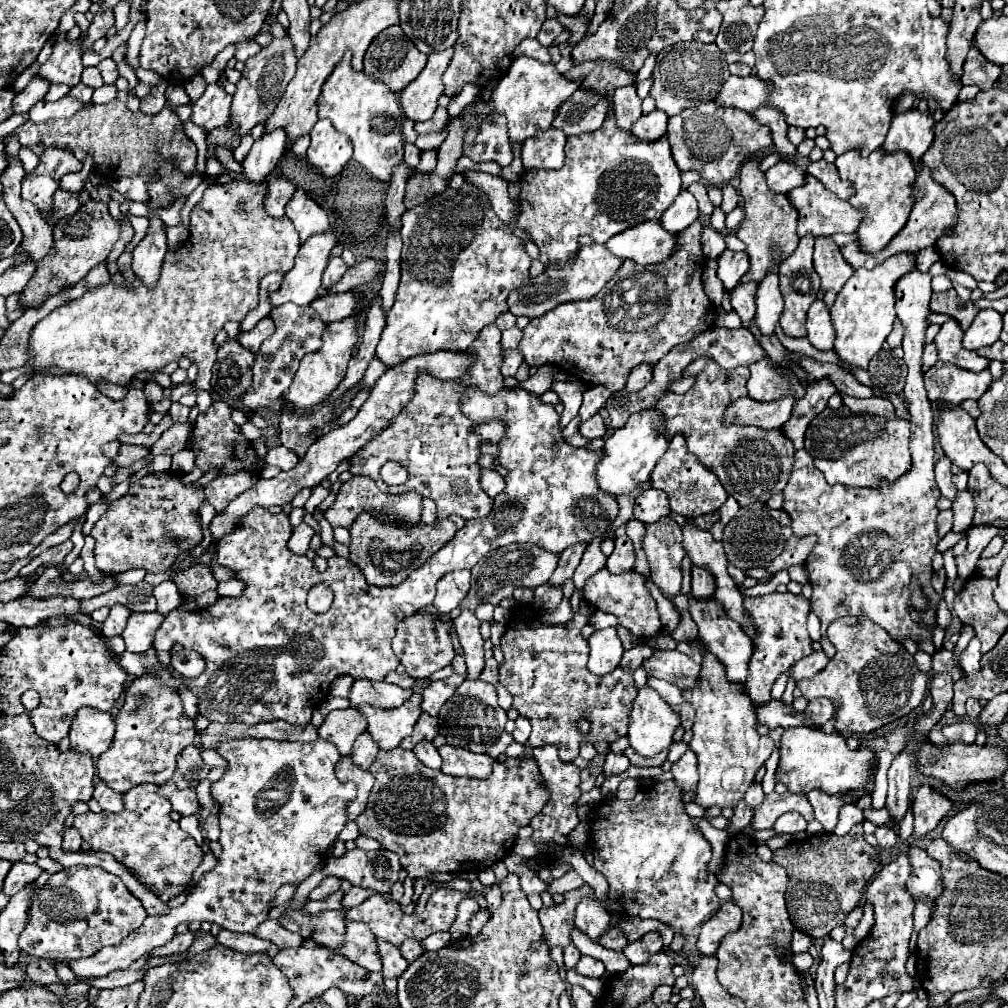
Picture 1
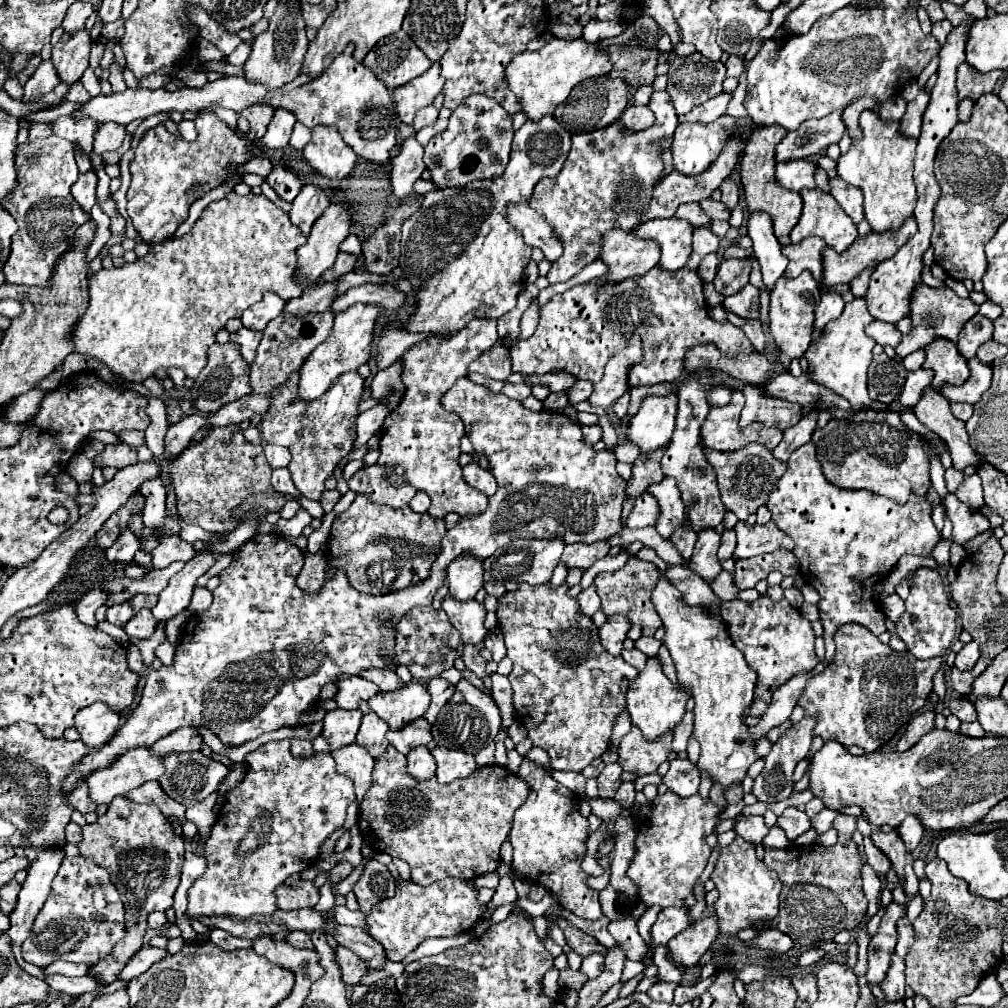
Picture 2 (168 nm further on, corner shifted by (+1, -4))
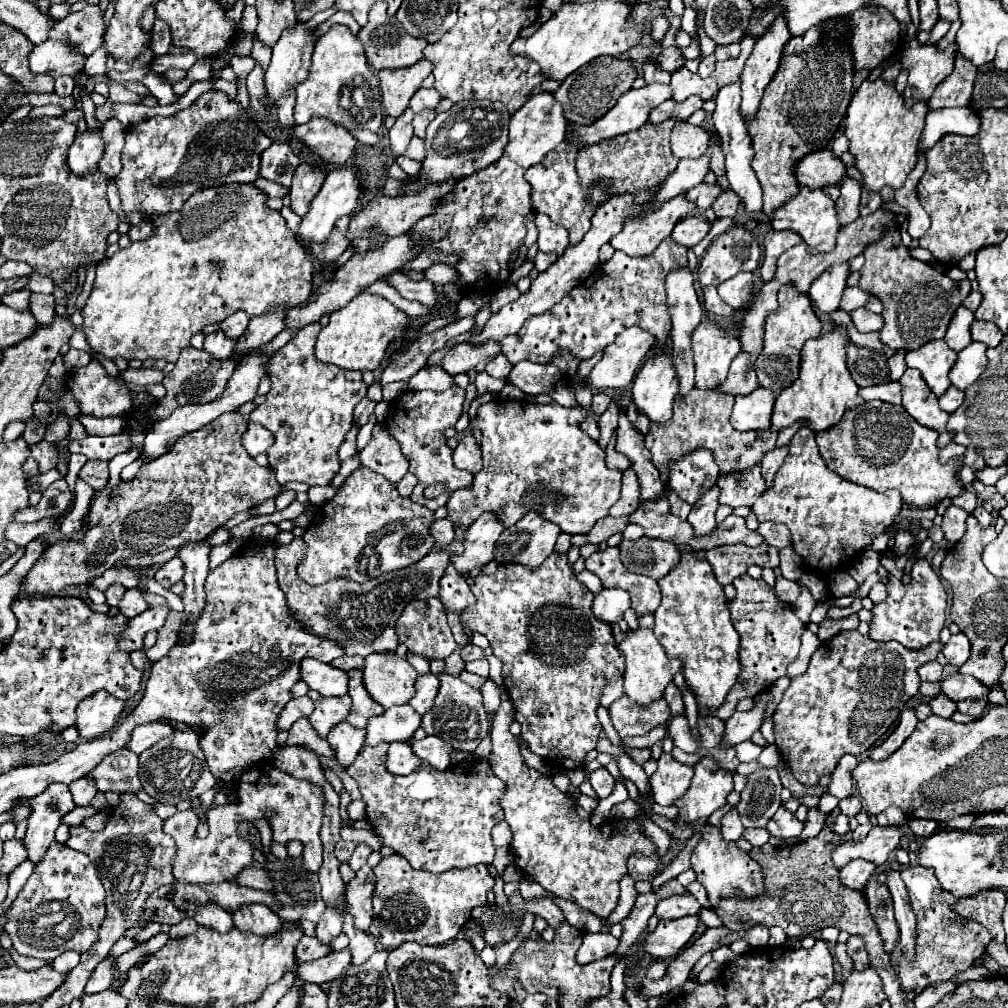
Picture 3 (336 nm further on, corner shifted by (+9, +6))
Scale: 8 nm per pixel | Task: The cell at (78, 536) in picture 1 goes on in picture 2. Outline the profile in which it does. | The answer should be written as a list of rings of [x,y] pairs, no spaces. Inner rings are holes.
[[[78,453],[69,462],[67,470],[77,484],[82,484],[92,480],[94,466],[85,454]]]

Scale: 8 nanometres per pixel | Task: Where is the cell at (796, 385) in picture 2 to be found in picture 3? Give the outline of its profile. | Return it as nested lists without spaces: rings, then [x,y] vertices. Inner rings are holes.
[[[740,352],[730,364],[730,372],[728,372],[726,380],[722,384],[718,384],[718,388],[714,392],[724,392],[724,394],[738,396],[738,394],[750,394],[752,390],[756,390],[758,388],[756,372],[754,370],[744,372],[744,368],[748,366],[748,358],[750,356],[746,352]]]

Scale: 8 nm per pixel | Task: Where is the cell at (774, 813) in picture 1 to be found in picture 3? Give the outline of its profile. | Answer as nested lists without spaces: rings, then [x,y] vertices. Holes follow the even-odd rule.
[[[730,810],[724,818],[722,818],[722,824],[720,824],[720,832],[722,832],[722,838],[724,840],[738,840],[742,838],[742,832],[744,832],[744,826],[740,822],[740,816],[736,810]]]

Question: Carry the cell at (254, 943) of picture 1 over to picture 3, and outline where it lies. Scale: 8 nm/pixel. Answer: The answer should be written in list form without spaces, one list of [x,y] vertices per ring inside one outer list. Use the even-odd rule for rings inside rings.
[[[208,902],[208,904],[204,904],[202,908],[198,908],[198,912],[194,914],[194,920],[196,920],[200,926],[218,930],[218,932],[222,932],[222,934],[234,928],[234,922],[232,922],[230,912],[226,912],[224,908],[220,908],[220,906],[214,904],[214,902]]]

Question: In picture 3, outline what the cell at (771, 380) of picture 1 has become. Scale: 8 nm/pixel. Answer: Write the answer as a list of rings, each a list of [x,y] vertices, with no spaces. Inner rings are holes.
[[[756,388],[746,396],[736,396],[730,424],[740,432],[768,430],[774,400],[776,400],[776,392],[764,388]]]

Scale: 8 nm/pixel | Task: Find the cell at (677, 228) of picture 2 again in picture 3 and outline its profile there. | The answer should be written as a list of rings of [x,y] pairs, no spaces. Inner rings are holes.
[[[702,214],[686,216],[686,218],[682,218],[674,226],[672,240],[682,244],[682,246],[686,246],[686,248],[692,248],[692,246],[696,246],[710,232],[710,226],[712,226],[712,222],[706,220]]]

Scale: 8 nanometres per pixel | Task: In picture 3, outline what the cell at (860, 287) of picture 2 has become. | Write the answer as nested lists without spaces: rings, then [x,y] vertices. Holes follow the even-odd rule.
[[[890,232],[890,236],[876,240],[866,248],[864,256],[866,262],[858,286],[876,296],[884,306],[884,326],[880,332],[882,342],[894,350],[908,352],[930,340],[944,338],[952,314],[970,294],[970,280],[952,280],[934,266],[910,258],[908,248],[900,240],[900,232]]]

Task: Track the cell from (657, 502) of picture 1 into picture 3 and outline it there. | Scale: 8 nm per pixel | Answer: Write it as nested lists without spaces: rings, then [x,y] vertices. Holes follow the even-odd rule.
[[[630,468],[622,476],[622,496],[610,508],[610,516],[614,516],[614,518],[618,518],[618,516],[630,516],[636,510],[638,502],[640,502],[640,486],[638,486],[634,470]]]

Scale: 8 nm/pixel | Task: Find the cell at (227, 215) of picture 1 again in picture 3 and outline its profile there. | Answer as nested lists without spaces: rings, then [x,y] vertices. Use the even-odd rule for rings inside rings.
[[[226,184],[226,186],[216,186],[216,188],[204,188],[198,190],[196,194],[192,194],[182,212],[168,212],[168,214],[154,214],[152,216],[152,224],[154,224],[154,234],[146,240],[140,242],[132,242],[128,248],[118,250],[112,258],[106,258],[104,262],[98,264],[96,270],[96,280],[94,280],[94,288],[92,294],[86,302],[86,306],[82,308],[82,330],[86,334],[86,342],[90,344],[90,348],[94,352],[100,352],[108,358],[116,358],[122,356],[126,360],[138,358],[138,360],[146,360],[146,358],[166,358],[168,362],[176,362],[180,352],[190,346],[190,338],[194,334],[198,334],[206,324],[218,324],[224,318],[228,318],[230,314],[234,314],[234,310],[244,310],[248,312],[250,318],[254,316],[262,316],[266,312],[270,312],[270,308],[274,308],[276,304],[284,304],[284,306],[298,306],[304,304],[310,296],[312,290],[312,262],[306,254],[306,250],[294,242],[292,232],[286,226],[286,220],[280,216],[280,212],[272,210],[266,204],[268,196],[264,190],[260,190],[256,184]]]

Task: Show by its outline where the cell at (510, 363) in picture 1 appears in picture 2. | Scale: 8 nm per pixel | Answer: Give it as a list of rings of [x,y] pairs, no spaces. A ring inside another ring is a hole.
[[[496,342],[486,354],[482,354],[482,358],[478,358],[470,364],[470,372],[478,372],[488,378],[506,382],[506,378],[512,374],[508,346],[504,346],[502,342]]]

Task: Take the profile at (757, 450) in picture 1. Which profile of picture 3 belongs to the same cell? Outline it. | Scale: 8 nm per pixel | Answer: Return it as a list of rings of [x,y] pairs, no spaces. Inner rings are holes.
[[[756,466],[742,474],[720,476],[718,488],[720,488],[720,504],[732,508],[752,506],[758,500],[758,496],[762,496],[762,490],[766,490],[760,468]]]

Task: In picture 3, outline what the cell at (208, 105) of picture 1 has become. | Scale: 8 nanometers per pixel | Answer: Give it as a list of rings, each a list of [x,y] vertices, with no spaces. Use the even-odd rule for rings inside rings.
[[[210,90],[196,98],[188,108],[174,116],[154,116],[126,128],[126,144],[122,150],[122,170],[116,176],[116,186],[122,210],[130,224],[138,224],[144,216],[168,214],[180,210],[198,188],[212,188],[232,182],[256,182],[260,178],[260,156],[272,140],[258,128],[250,112],[240,102],[228,98],[220,90]]]

